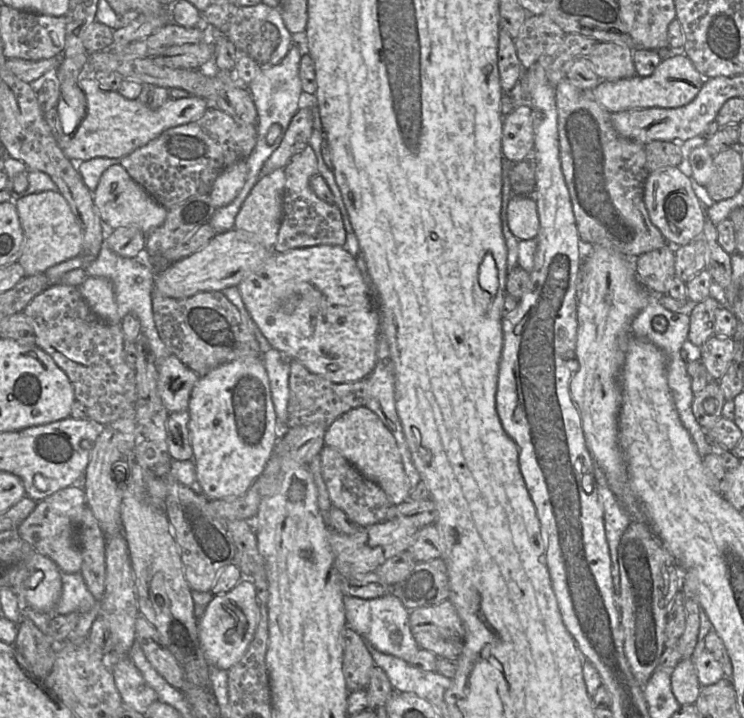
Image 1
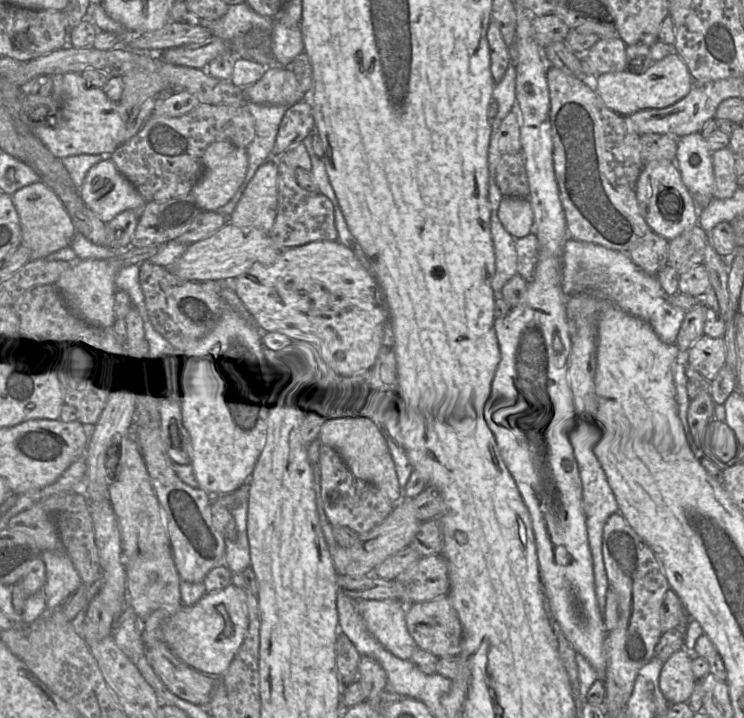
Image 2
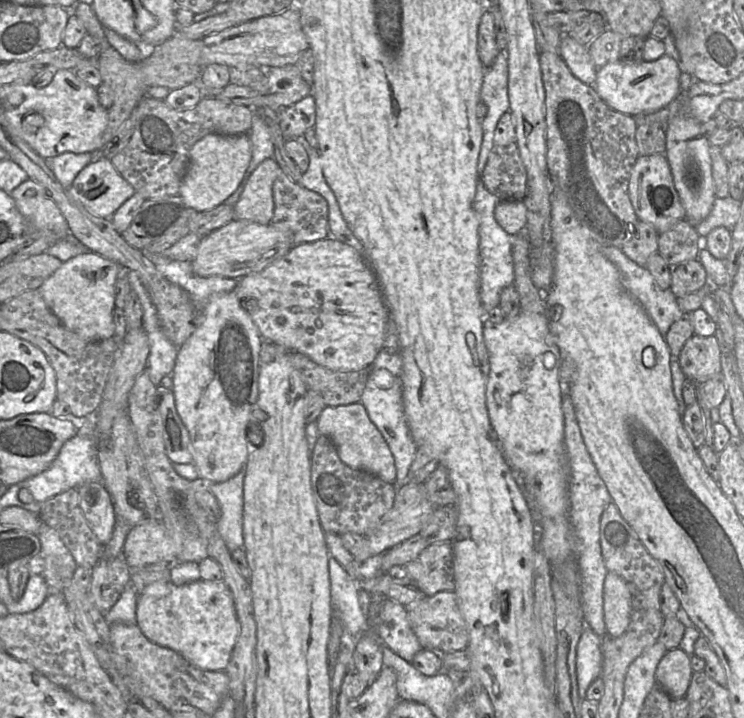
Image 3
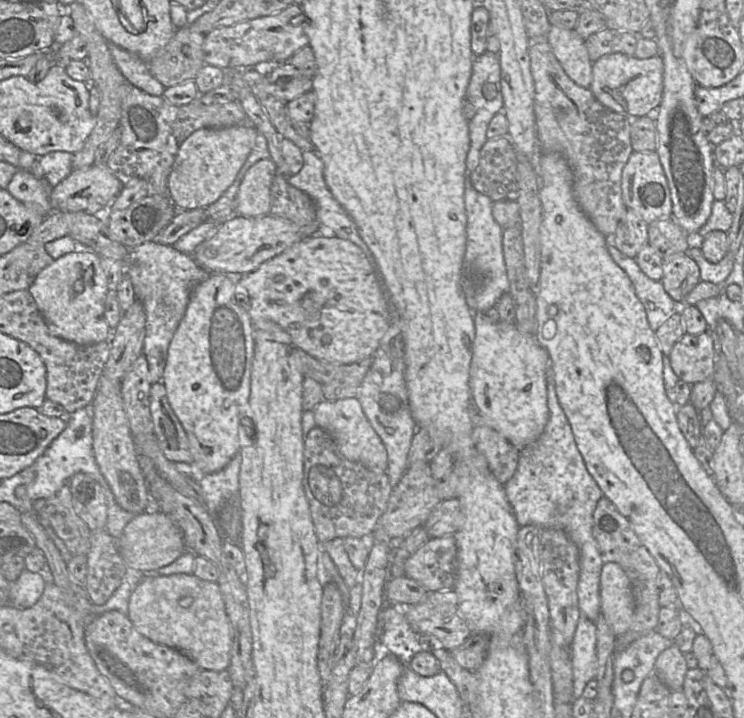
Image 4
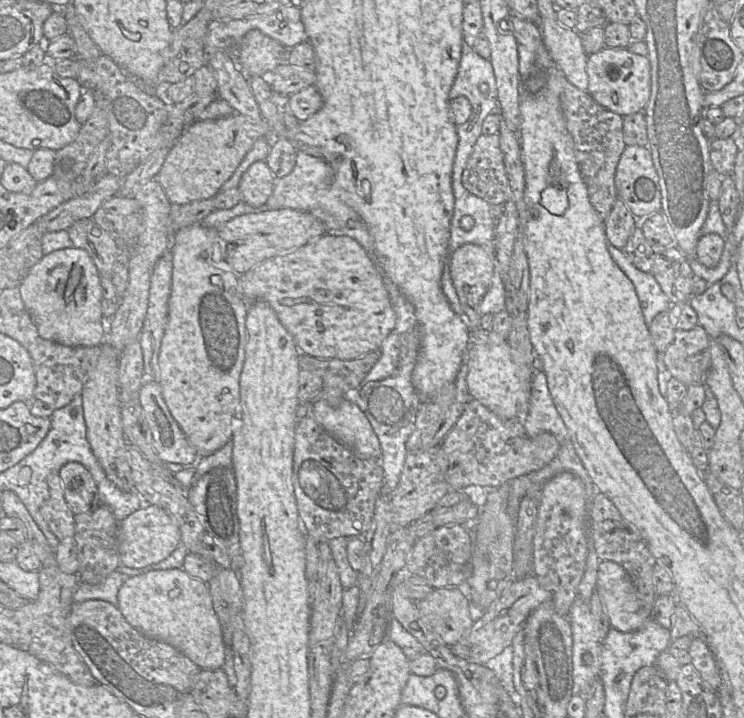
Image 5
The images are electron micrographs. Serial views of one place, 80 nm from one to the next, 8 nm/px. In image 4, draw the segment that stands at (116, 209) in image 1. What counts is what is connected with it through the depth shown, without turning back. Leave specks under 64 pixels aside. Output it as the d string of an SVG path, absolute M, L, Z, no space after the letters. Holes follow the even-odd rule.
M107 164L91 165L73 170L67 178L53 186L48 198L53 210L95 214L110 207L123 185Z

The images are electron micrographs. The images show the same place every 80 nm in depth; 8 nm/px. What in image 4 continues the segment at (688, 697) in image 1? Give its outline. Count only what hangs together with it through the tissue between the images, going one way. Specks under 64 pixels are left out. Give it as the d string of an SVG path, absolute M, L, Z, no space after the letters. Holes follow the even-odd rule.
M672 645L661 652L654 667L654 673L669 690L682 690L685 675L689 668L684 653L676 645Z

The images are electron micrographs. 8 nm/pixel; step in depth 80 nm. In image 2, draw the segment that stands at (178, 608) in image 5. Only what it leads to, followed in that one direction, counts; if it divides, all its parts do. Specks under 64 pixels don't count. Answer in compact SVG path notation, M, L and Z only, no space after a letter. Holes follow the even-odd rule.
M231 583L224 589L205 593L193 606L182 605L175 612L153 611L143 620L143 639L147 643L162 641L187 665L221 677L241 646L248 624L245 590Z

